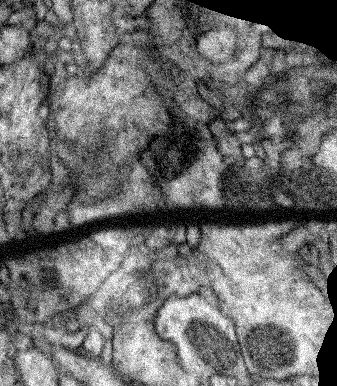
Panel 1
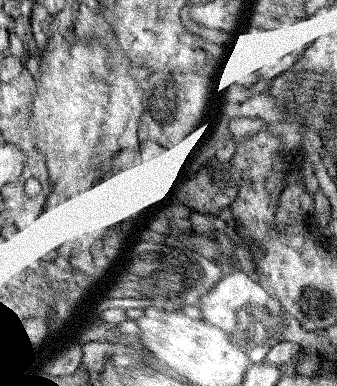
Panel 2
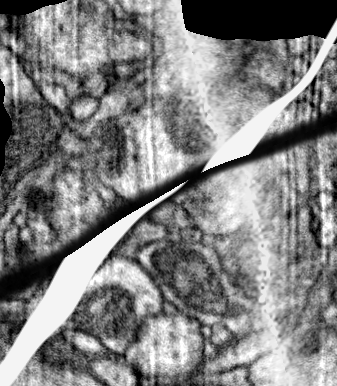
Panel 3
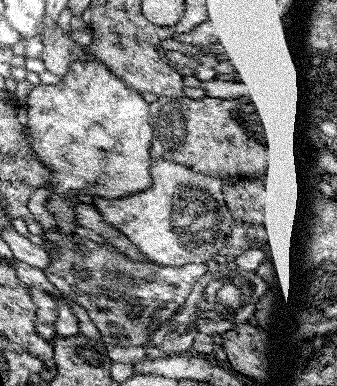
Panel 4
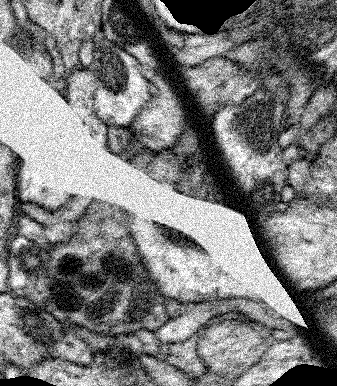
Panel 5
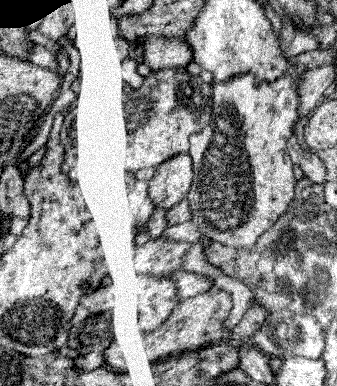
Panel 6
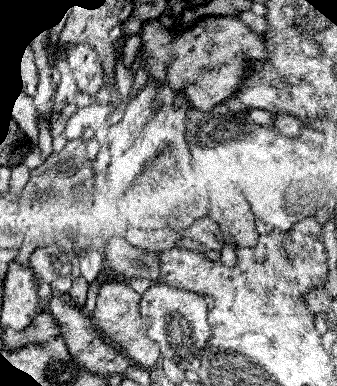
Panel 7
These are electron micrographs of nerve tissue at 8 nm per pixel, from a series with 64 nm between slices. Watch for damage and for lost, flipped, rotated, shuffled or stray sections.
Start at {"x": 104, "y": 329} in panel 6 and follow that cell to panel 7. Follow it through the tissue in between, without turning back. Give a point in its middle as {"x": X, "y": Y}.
{"x": 177, "y": 326}

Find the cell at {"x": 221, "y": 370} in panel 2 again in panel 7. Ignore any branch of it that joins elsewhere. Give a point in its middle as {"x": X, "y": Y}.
{"x": 117, "y": 317}

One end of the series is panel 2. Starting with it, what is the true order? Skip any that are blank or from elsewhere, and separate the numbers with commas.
2, 3, 4, 1, 7, 5, 6

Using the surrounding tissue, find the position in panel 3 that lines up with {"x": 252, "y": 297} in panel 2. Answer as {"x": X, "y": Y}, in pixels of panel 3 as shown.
{"x": 107, "y": 282}

